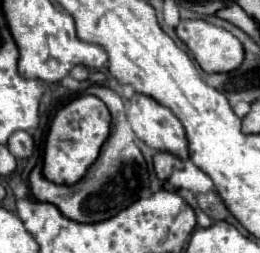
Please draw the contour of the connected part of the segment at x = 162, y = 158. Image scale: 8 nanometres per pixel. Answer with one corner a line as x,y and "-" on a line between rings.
154,152
154,170
162,182
166,182
170,178
170,174
180,168
184,168
184,160
180,160
168,152

